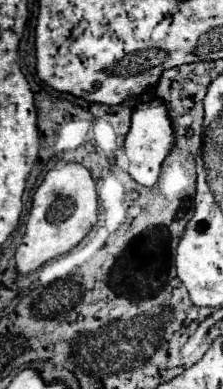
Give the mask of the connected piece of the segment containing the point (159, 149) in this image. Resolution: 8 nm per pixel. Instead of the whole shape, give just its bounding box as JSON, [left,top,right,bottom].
[124,103,174,187]

